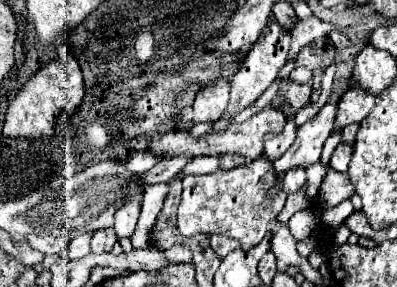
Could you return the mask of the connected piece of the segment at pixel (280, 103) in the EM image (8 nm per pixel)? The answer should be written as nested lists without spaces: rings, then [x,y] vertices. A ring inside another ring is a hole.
[[[289,76],[281,78],[279,82],[279,92],[271,102],[271,108],[279,110],[285,114],[285,118],[295,116],[297,110],[305,108],[311,100],[311,90],[313,90],[313,82],[307,84],[297,84],[293,82]],[[285,104],[289,104],[289,108],[285,108]]]

